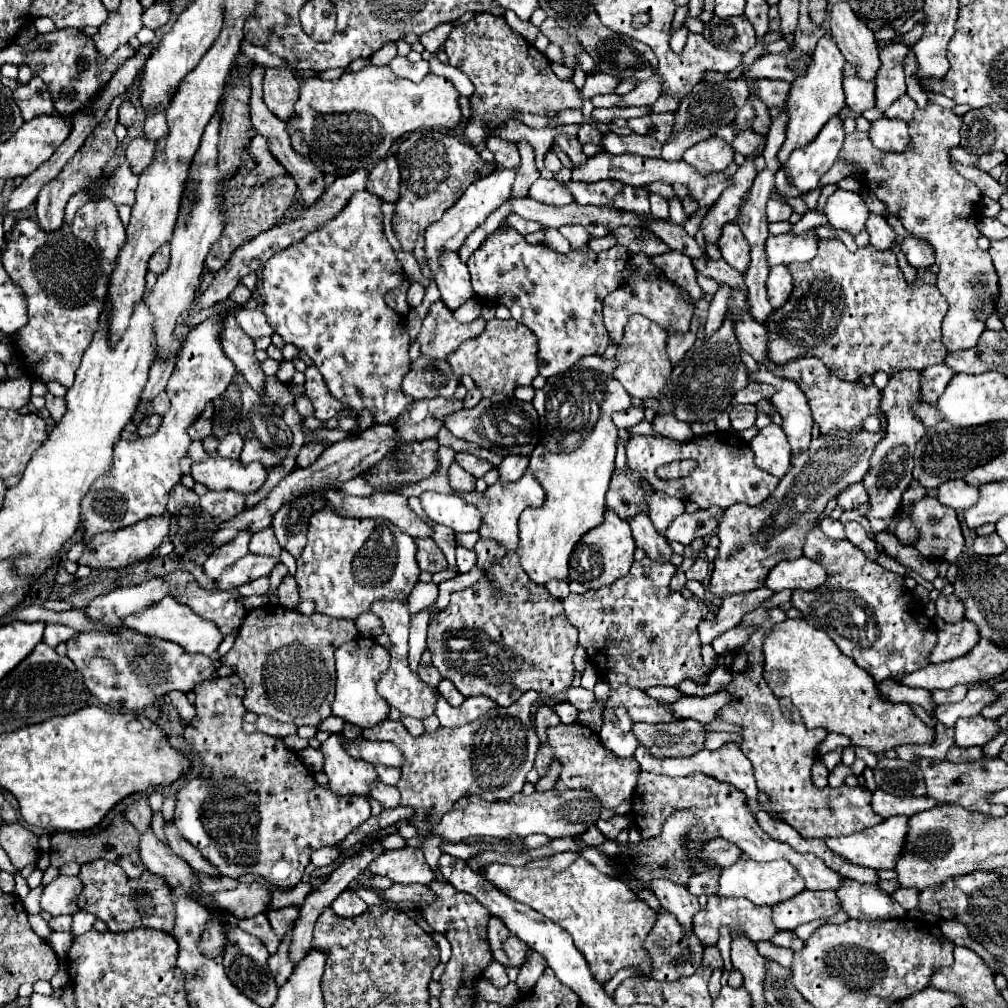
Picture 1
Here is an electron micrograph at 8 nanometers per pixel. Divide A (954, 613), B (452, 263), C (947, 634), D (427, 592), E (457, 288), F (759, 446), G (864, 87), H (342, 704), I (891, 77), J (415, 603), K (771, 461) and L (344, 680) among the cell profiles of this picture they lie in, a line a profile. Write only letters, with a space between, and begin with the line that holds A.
A
B E
C
D J
F K
G
H L
I

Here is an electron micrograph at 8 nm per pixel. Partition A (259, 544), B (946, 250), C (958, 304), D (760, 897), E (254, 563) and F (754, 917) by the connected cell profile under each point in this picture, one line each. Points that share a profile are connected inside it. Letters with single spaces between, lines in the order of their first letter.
A
B C
D
E
F

